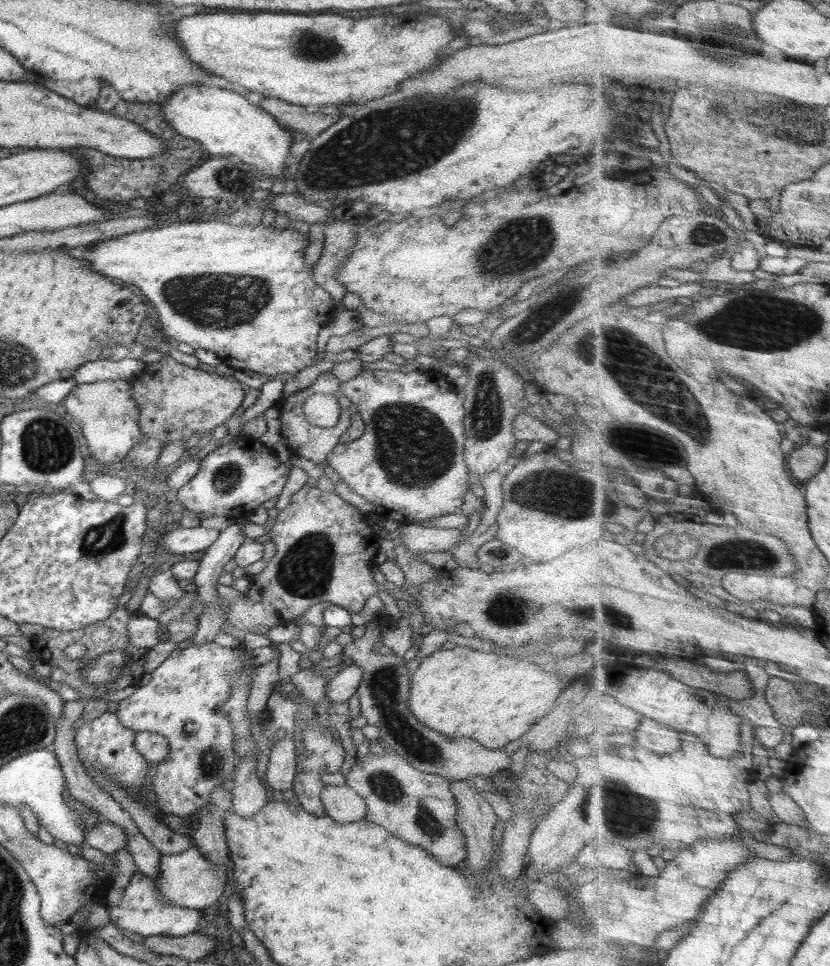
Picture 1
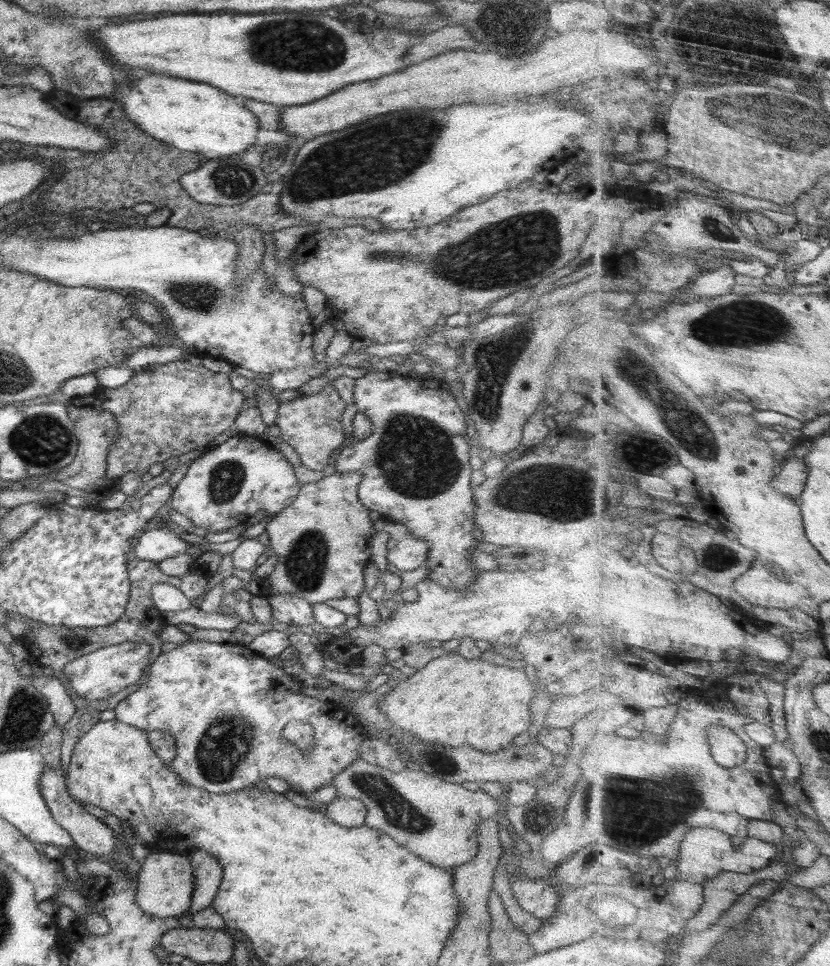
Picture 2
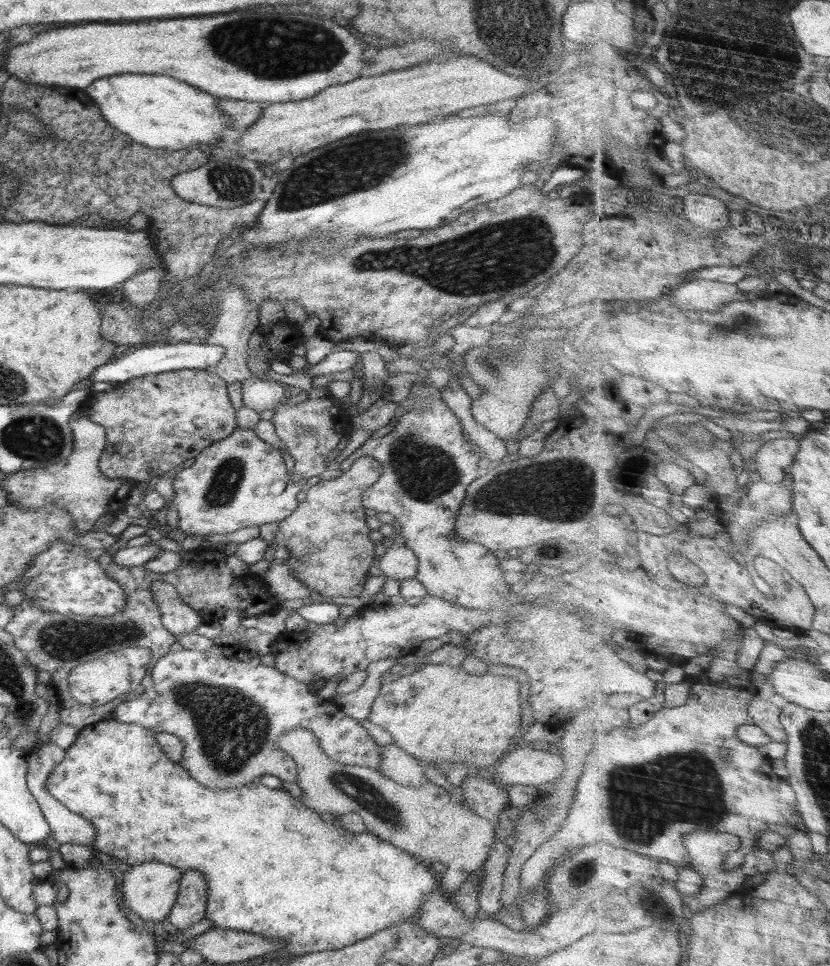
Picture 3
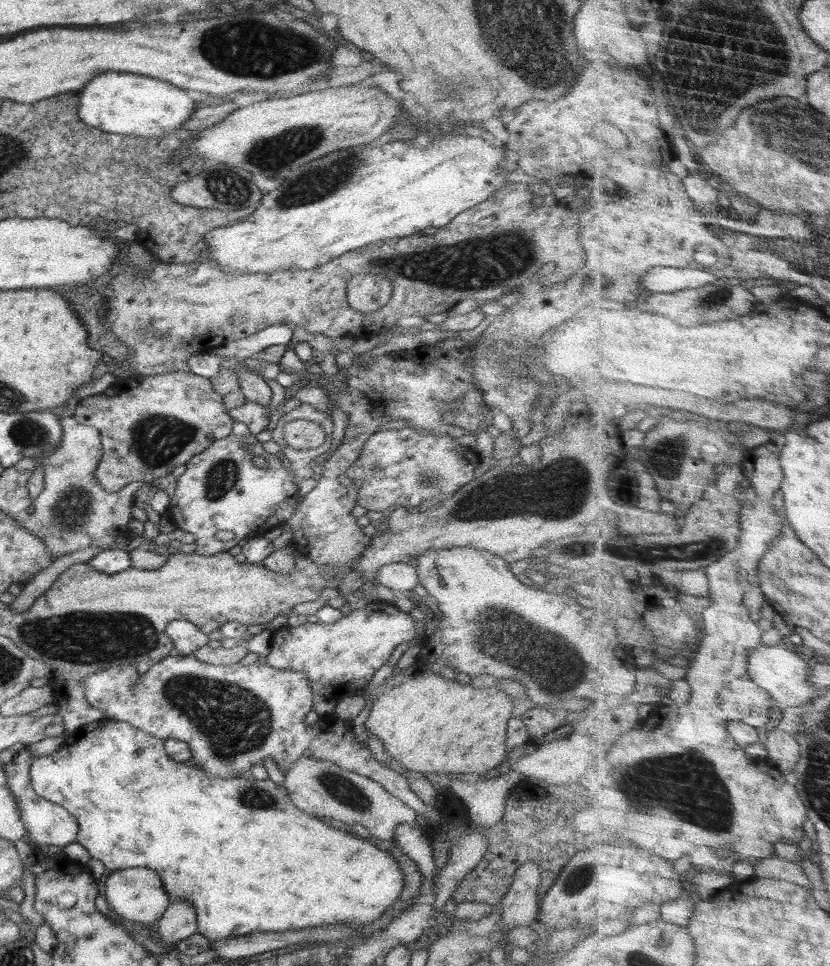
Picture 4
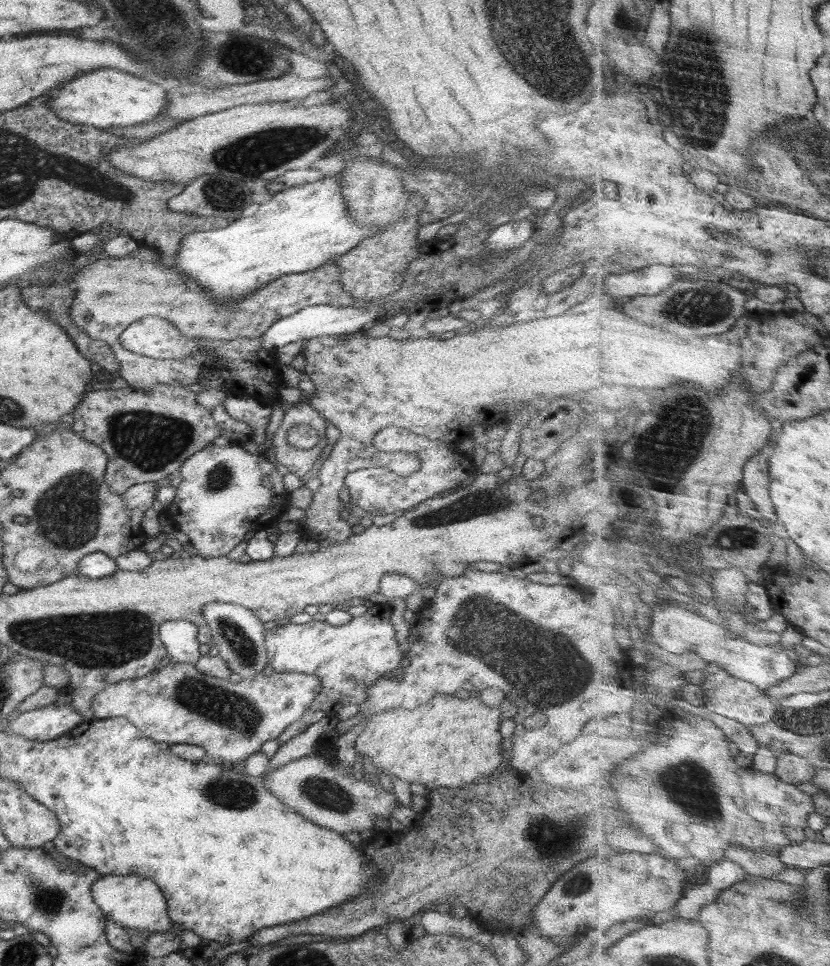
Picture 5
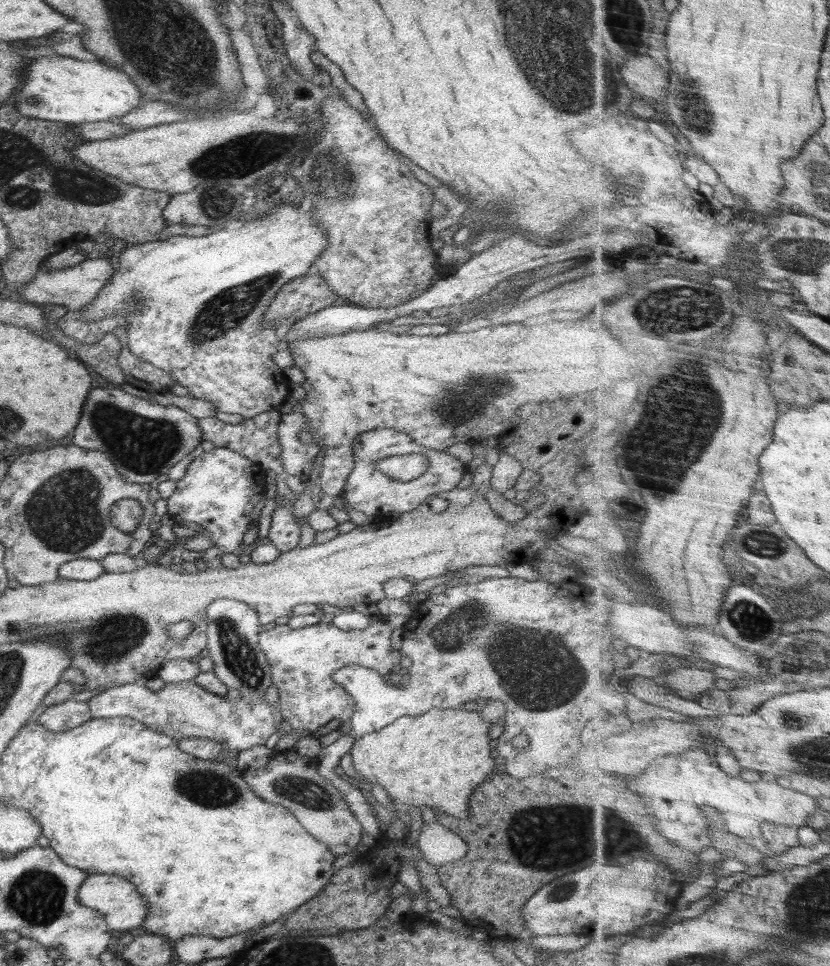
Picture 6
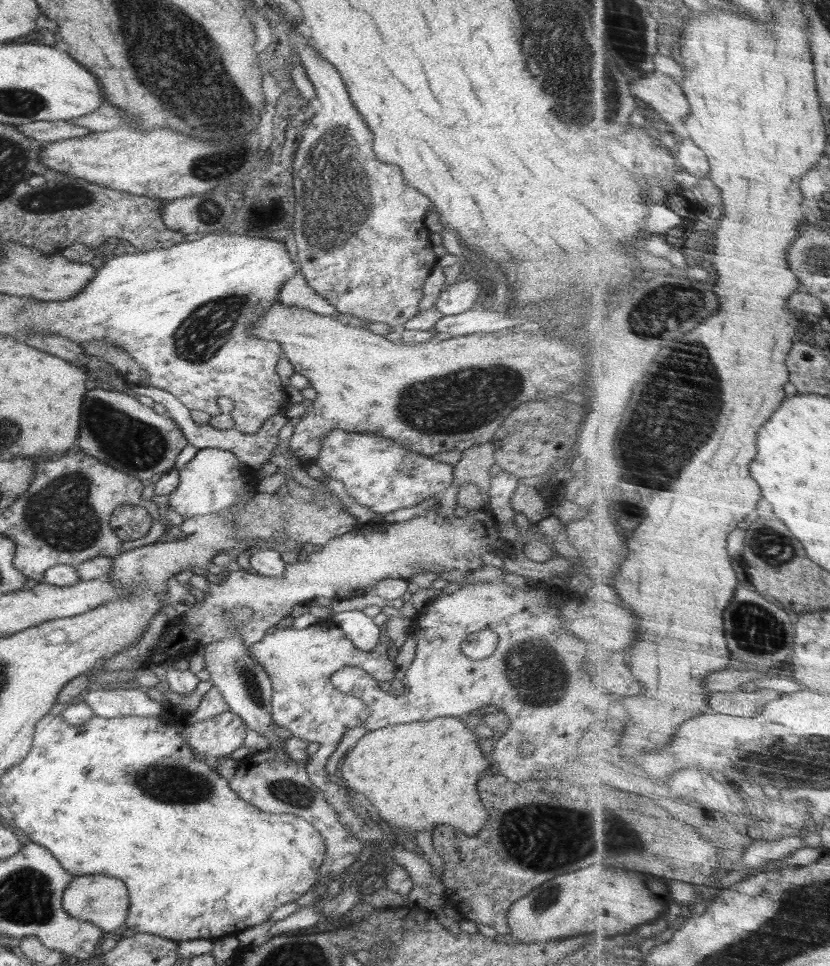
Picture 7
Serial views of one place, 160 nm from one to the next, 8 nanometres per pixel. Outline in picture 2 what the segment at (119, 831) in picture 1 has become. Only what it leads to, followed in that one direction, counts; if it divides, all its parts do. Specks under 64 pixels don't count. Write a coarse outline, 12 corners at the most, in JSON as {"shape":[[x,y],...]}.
{"shape":[[46,765],[40,787],[54,821],[73,844],[112,852],[113,830],[74,802],[61,767]]}

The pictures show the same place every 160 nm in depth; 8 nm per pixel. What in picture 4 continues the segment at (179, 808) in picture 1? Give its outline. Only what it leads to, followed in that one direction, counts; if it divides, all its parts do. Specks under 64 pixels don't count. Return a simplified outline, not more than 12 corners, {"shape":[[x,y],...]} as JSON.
{"shape":[[163,658],[85,680],[108,719],[185,742],[208,778],[314,757],[440,822],[309,678]]}

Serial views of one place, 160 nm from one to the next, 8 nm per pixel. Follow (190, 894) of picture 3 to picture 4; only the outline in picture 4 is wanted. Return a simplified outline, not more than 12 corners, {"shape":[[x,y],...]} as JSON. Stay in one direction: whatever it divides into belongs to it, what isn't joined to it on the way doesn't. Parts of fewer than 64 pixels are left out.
{"shape":[[172,901],[152,934],[179,943],[197,932],[197,910]]}

